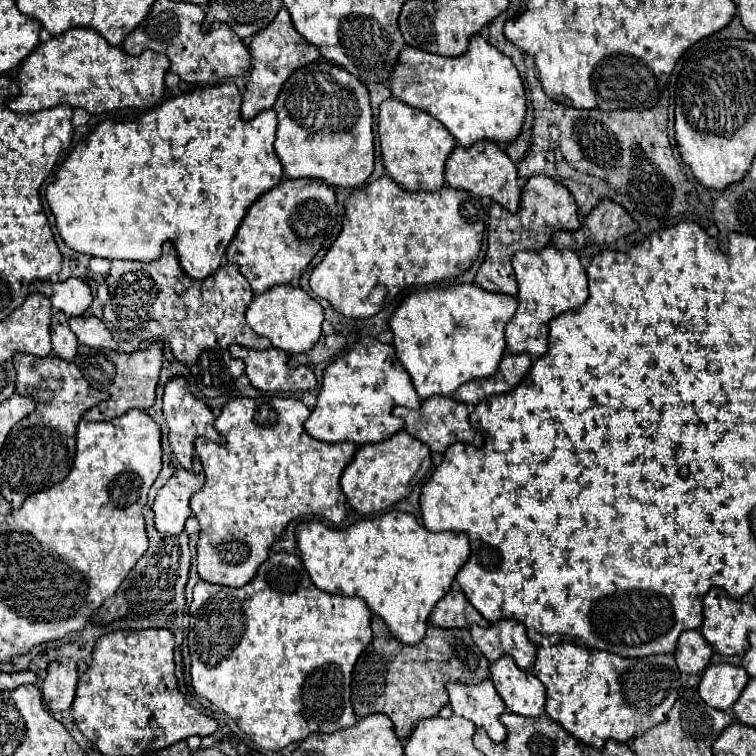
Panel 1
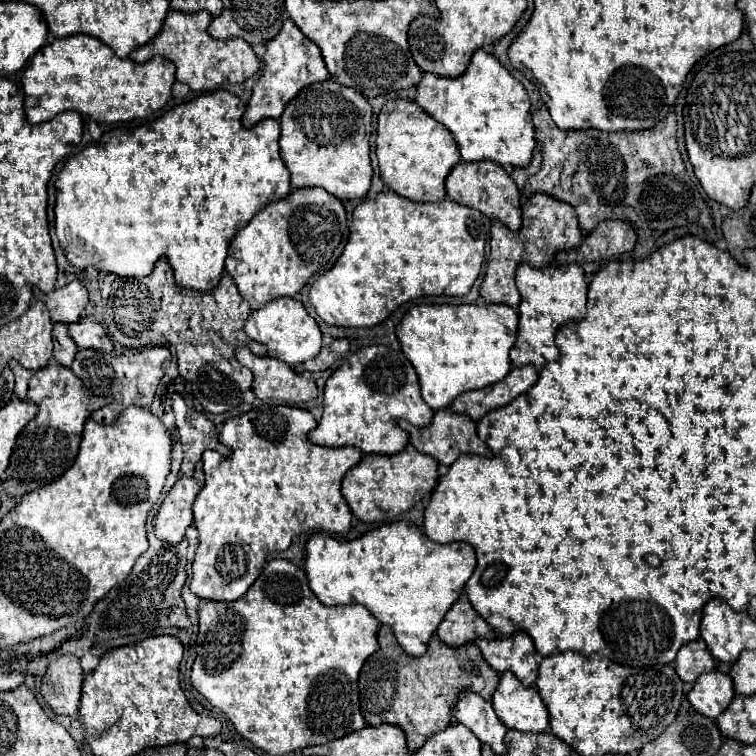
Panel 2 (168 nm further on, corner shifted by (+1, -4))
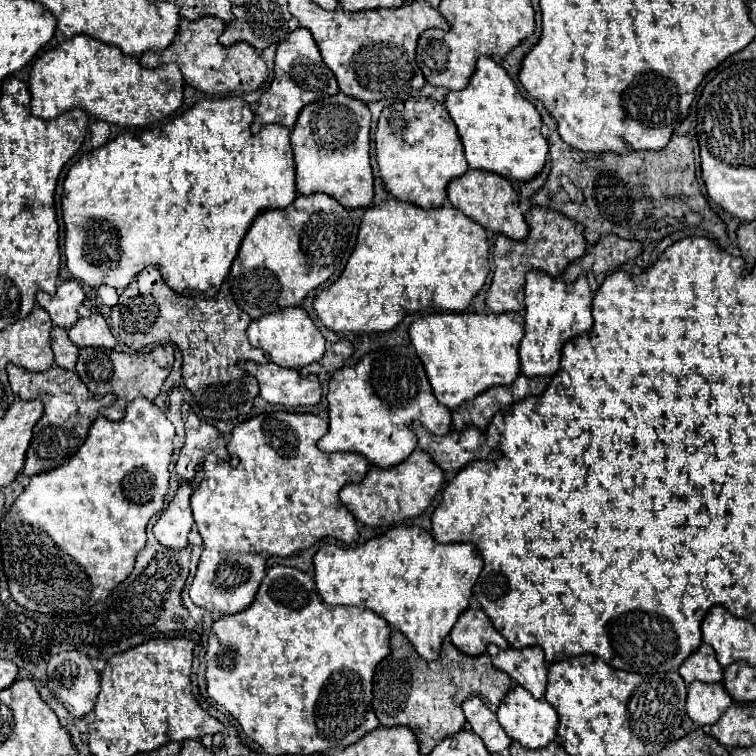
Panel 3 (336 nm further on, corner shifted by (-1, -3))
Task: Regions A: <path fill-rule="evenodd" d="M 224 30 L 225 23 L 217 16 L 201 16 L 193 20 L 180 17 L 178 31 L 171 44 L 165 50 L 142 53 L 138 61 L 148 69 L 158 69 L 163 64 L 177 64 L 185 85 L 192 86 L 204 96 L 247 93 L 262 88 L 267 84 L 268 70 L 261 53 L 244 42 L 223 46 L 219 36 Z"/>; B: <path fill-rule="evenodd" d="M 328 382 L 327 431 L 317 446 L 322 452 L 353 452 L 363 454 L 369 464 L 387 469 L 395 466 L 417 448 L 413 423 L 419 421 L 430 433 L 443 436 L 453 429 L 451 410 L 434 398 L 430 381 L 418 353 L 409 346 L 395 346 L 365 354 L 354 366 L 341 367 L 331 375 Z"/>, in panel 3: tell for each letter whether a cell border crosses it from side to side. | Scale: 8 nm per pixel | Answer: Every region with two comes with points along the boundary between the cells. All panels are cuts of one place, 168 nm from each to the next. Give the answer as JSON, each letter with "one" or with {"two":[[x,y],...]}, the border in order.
{"A":"one","B":"one"}

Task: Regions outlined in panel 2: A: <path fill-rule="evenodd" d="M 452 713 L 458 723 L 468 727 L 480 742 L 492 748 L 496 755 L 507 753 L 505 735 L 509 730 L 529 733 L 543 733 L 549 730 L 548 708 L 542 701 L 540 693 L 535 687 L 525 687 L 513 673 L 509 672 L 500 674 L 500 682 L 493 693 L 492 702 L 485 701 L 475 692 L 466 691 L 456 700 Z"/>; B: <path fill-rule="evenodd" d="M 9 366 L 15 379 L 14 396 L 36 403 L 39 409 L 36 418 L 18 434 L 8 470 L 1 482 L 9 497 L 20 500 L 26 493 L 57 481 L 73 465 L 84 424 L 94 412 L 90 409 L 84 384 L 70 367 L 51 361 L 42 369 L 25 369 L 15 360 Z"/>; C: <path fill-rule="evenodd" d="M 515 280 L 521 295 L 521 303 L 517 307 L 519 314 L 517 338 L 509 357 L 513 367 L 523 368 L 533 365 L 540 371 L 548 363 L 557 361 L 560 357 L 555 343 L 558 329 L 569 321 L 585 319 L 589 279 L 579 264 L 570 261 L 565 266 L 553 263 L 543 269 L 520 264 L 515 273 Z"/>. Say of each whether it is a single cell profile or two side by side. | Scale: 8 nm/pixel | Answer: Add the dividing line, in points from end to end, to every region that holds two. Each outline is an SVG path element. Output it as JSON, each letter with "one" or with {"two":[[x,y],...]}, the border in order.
{"A":{"two":[[491,702],[490,704],[497,718],[508,730]]},"B":"one","C":"one"}

